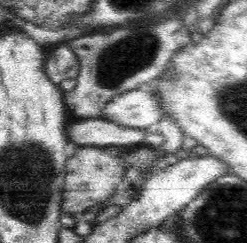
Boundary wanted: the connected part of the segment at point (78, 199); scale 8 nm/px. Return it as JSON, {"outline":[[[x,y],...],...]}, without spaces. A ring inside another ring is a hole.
{"outline":[[[80,147],[68,158],[62,195],[62,214],[74,216],[114,197],[117,185],[125,180],[127,168],[121,156],[109,154],[107,149]]]}

